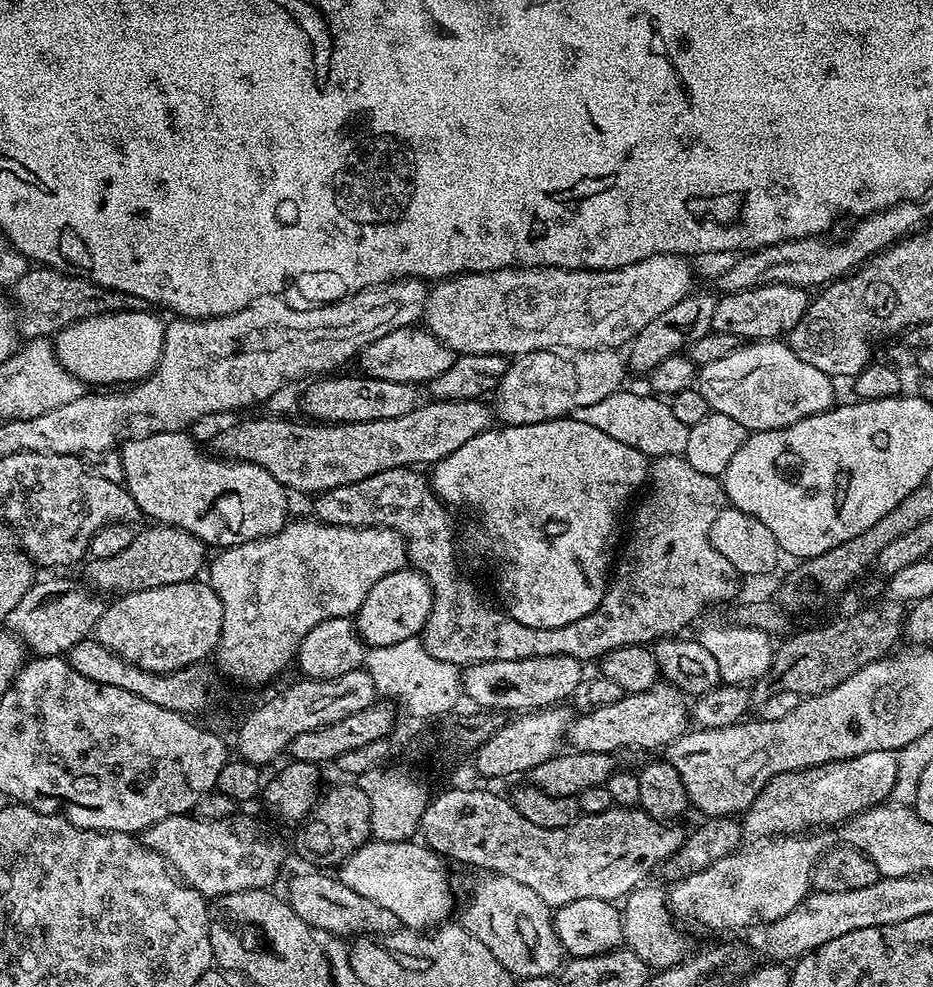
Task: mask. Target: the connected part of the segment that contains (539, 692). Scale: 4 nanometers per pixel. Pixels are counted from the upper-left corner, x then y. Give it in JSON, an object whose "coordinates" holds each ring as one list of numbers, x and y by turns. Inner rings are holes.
{"coordinates":[[569,656,522,658,514,662,478,662,469,664,462,672,462,692,484,710,505,708,508,714,519,714,538,708,563,705,581,691,585,683,585,665]]}

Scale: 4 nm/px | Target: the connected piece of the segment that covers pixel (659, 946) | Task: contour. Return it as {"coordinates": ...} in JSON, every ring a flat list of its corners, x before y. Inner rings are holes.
{"coordinates":[[645,883,629,892,622,901,620,917,624,944,631,952,638,954,638,958,642,958,642,962,646,962,649,969,673,968,687,960,693,948,691,942,676,929,678,924,669,909,665,889,663,887,660,889,658,885,652,883]]}

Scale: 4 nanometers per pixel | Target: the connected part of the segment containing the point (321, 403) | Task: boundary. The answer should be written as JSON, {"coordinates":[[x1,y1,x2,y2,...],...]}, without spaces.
{"coordinates":[[334,374,329,378,318,378,309,383,312,385,305,390,304,397,300,400,305,414,308,415,305,417,325,424,353,424,354,422,366,422,367,420,378,422,386,418,402,418,402,414,410,414,410,410,420,407,422,403,421,389,415,384,386,382,386,378,374,378,363,374,355,374,356,376,340,375,344,374]]}

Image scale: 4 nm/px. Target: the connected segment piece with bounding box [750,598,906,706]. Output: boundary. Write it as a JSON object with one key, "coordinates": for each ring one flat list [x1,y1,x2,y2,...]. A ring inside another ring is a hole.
{"coordinates":[[883,599,873,608,864,608,853,616,832,620,821,628,794,633,781,648,779,645,773,651,770,670,766,670,766,674,751,685,751,699,761,706,779,691,794,691,802,698,817,696,826,690,834,690,834,686,846,682,850,674,858,674,862,666,885,659,904,636,906,608,899,600]]}

